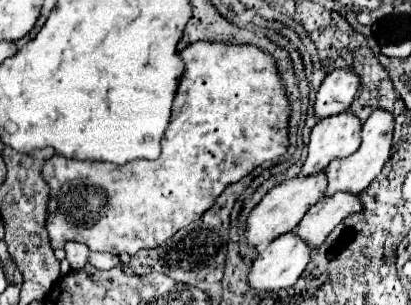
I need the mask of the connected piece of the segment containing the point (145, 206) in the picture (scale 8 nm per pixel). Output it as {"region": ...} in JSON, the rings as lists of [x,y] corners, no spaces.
{"region":[[[196,41],[190,43],[188,47],[184,47],[180,51],[180,59],[184,61],[184,73],[182,79],[178,81],[178,91],[174,97],[174,105],[172,105],[172,117],[170,117],[170,127],[162,137],[162,153],[156,161],[146,161],[146,159],[136,159],[134,163],[126,163],[126,165],[114,165],[114,163],[94,163],[94,161],[74,161],[74,159],[66,159],[62,155],[54,155],[52,159],[48,159],[42,167],[42,177],[46,179],[46,183],[50,185],[50,201],[48,201],[48,213],[46,213],[46,229],[50,235],[50,245],[52,249],[62,249],[66,245],[66,241],[78,241],[88,245],[90,251],[110,251],[116,249],[118,253],[130,253],[134,255],[134,251],[138,249],[152,249],[162,245],[168,237],[172,237],[178,229],[190,225],[192,221],[200,219],[202,213],[206,209],[212,207],[212,203],[216,201],[216,197],[224,191],[226,185],[240,181],[244,175],[248,175],[254,167],[262,165],[264,161],[272,161],[278,159],[280,155],[286,153],[288,149],[288,115],[290,115],[290,107],[286,101],[286,93],[284,87],[280,83],[278,71],[276,71],[276,63],[270,55],[262,53],[260,49],[252,47],[252,45],[224,45],[224,43],[210,43],[210,41]]]}

